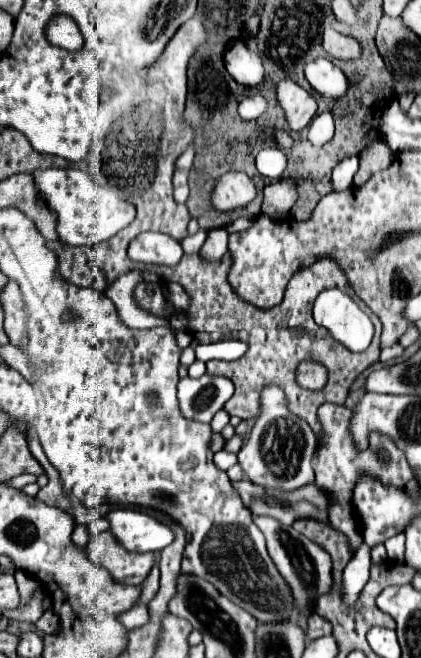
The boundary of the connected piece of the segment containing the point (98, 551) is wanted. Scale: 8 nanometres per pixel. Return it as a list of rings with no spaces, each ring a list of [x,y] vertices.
[[[110,532],[94,536],[86,546],[86,556],[90,562],[104,566],[114,580],[120,584],[138,586],[156,562],[152,552],[128,552],[124,550]]]

